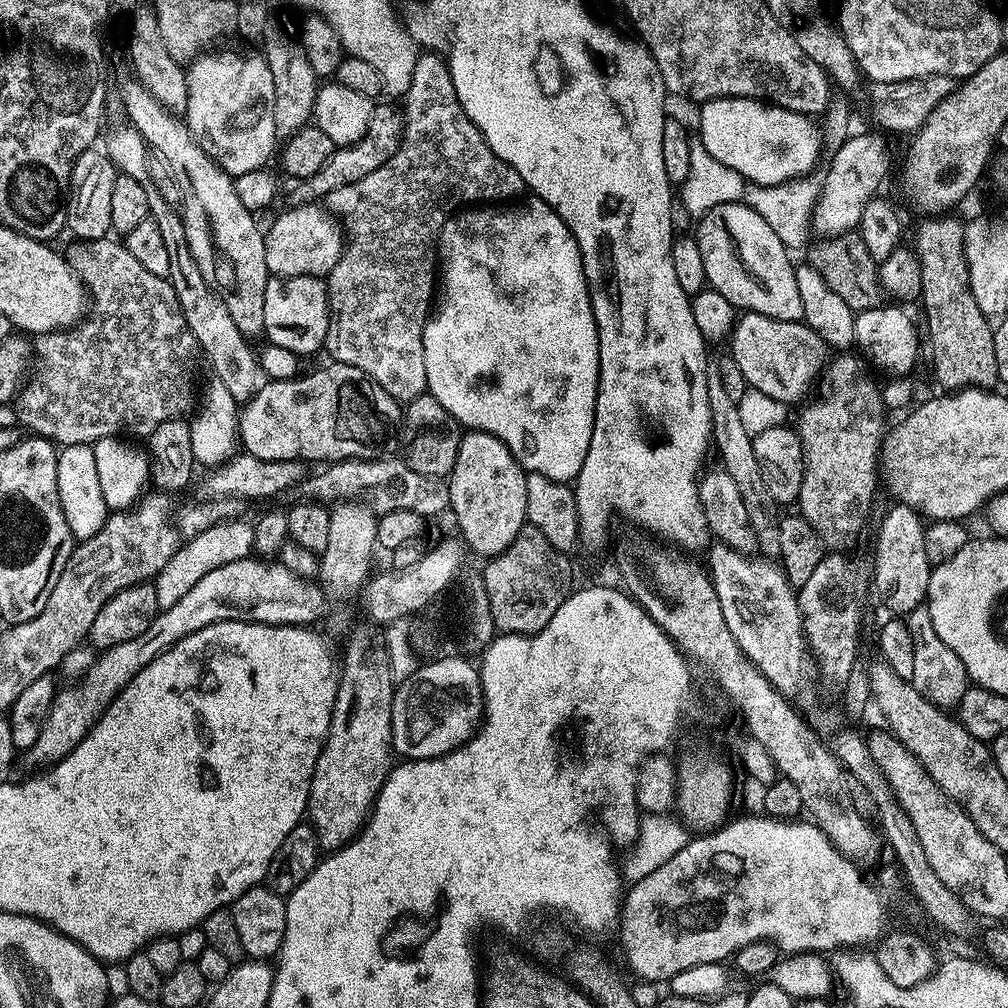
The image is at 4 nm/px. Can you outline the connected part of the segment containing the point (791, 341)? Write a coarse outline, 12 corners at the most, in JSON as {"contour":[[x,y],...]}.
{"contour":[[744,312],[731,358],[748,387],[795,406],[828,345],[808,324]]}

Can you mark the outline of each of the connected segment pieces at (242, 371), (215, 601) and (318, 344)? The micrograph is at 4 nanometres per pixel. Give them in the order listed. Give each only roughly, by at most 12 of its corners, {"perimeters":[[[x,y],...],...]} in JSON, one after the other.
{"perimeters":[[[125,126],[106,151],[145,184],[171,279],[196,343],[237,402],[268,384],[220,295],[190,254],[184,217],[148,183],[150,149]],[[262,558],[210,570],[61,687],[28,764],[64,760],[179,640],[223,620],[315,625],[319,583]],[[281,276],[266,286],[268,344],[307,358],[328,337],[328,285]]]}

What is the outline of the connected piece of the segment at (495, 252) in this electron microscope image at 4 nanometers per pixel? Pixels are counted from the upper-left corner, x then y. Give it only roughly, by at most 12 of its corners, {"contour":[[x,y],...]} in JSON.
{"contour":[[545,200],[438,237],[428,392],[572,482],[598,330]]}

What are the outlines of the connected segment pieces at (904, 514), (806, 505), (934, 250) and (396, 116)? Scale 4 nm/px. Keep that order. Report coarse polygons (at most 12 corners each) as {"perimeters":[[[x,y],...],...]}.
{"perimeters":[[[896,502],[880,520],[872,584],[892,614],[928,598],[925,521]],[[852,354],[800,416],[798,512],[825,549],[860,540],[886,427]],[[965,225],[916,232],[932,372],[998,384],[994,328],[971,292]],[[377,103],[368,133],[299,181],[296,204],[374,174],[400,149],[406,116]]]}

